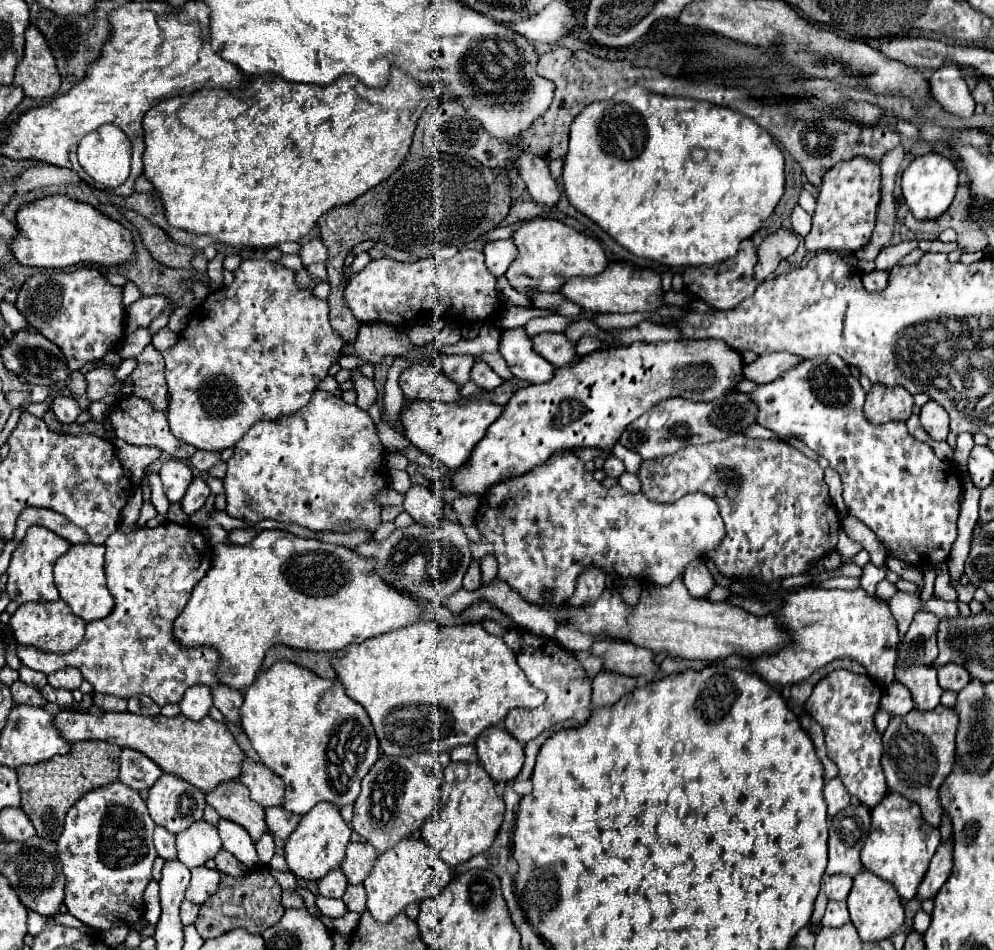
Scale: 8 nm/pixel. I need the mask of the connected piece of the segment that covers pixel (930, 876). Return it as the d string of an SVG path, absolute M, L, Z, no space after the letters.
M943 843L939 845L937 853L933 855L931 859L931 865L921 881L921 885L917 887L917 895L915 899L933 899L937 895L937 891L941 889L941 885L947 881L947 877L951 875L951 853L953 853L953 847L951 843Z

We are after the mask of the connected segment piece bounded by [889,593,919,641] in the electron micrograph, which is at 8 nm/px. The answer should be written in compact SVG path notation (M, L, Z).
M897 593L891 601L891 611L893 611L893 617L897 619L897 625L899 625L899 638L900 641L907 631L907 627L911 625L913 621L913 615L919 611L919 593Z

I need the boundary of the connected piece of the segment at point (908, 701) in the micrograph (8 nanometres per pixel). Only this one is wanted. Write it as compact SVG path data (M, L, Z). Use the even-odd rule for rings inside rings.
M889 685L885 695L881 697L881 709L889 711L891 715L905 715L913 709L911 693L905 685Z

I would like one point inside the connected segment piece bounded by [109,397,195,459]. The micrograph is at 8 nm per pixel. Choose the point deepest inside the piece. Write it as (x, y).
(134, 421)

